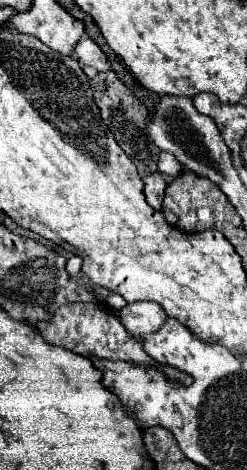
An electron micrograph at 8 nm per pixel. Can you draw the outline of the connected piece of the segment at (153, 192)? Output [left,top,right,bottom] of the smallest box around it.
[143,173,167,211]

